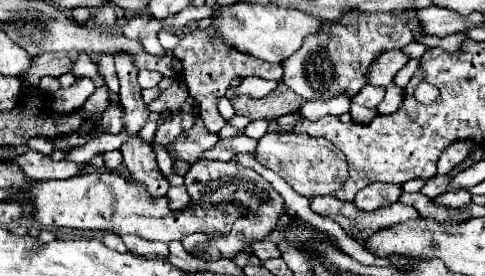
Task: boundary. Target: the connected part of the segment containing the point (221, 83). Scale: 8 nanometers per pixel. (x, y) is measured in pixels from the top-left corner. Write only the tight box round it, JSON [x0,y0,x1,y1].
[173,29,281,133]

